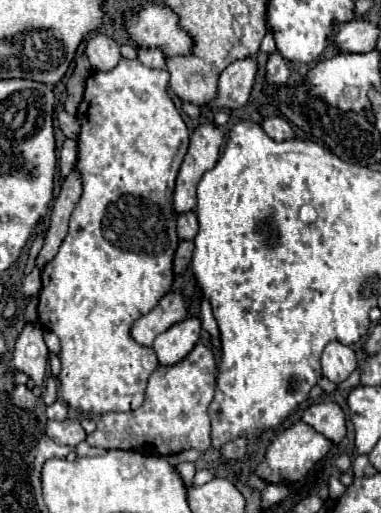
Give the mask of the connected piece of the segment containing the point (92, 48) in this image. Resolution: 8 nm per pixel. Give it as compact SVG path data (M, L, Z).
M96 35L94 39L90 39L86 45L86 55L94 71L110 71L122 59L116 41L106 35Z

